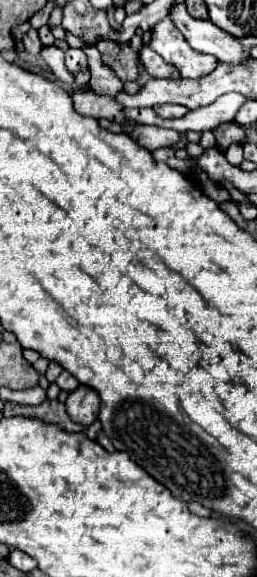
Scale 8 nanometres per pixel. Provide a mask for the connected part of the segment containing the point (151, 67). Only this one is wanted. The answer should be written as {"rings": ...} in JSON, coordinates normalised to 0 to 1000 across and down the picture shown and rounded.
{"rings":[[[560,78],[545,85],[545,109],[560,113],[560,120],[591,133],[669,133],[669,137],[693,133],[685,130],[685,120],[669,120],[654,109],[638,109],[638,102],[615,92],[599,92],[576,78]]]}

